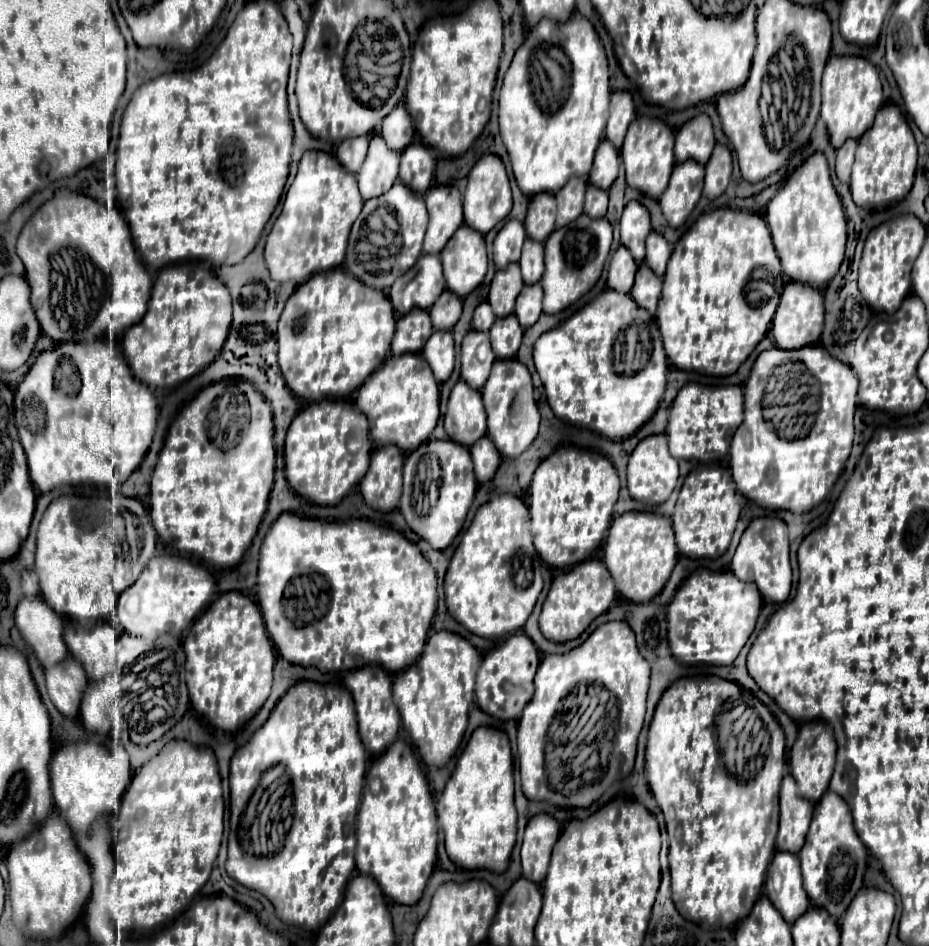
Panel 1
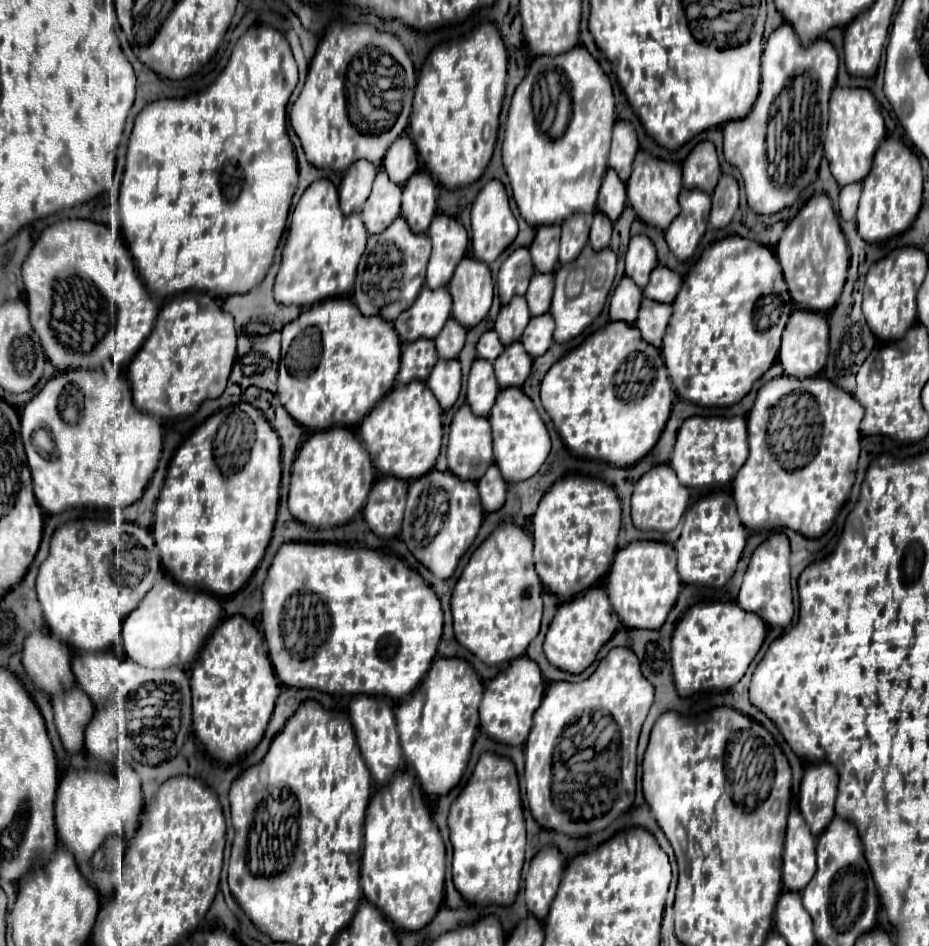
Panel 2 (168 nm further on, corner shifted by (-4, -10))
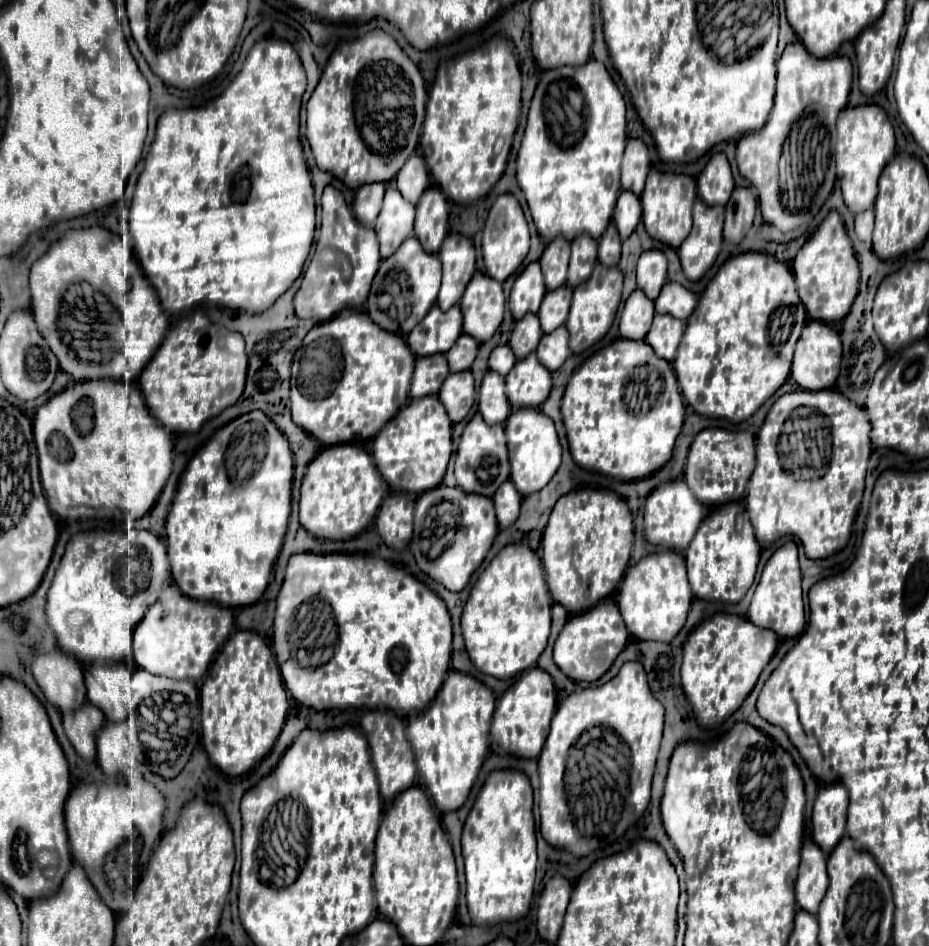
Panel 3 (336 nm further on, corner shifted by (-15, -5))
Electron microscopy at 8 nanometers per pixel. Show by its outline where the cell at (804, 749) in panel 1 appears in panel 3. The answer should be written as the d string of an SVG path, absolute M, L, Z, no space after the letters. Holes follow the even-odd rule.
M841 783L821 785L813 807L813 839L823 853L831 853L845 837L849 795Z

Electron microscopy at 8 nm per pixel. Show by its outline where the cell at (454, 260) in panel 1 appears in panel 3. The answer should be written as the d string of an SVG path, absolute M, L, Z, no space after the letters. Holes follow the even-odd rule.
M475 273L459 303L463 313L463 333L485 343L493 337L503 321L505 295L499 281Z

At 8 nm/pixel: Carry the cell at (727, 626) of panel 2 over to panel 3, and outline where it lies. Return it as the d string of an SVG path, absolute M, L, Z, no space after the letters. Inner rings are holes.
M713 615L703 621L683 645L681 685L701 727L715 729L731 717L745 697L753 691L761 671L777 649L777 635L769 629L755 627L737 615Z

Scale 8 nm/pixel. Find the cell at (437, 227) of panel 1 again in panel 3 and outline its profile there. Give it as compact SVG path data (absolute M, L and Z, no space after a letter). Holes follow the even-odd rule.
M447 235L439 251L443 265L443 283L437 305L447 311L457 305L475 273L475 249L473 243L463 235Z

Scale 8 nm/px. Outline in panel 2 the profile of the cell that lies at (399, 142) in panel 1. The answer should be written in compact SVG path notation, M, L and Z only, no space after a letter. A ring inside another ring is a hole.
M406 134L396 138L396 142L388 148L382 166L388 172L390 180L400 186L420 168L416 146L412 146L412 140Z

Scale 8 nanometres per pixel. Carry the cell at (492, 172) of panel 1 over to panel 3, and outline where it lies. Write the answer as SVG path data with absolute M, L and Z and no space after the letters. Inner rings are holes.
M501 195L497 197L495 205L489 211L485 229L483 229L483 259L487 267L487 275L499 283L509 279L525 261L529 253L529 227L527 219L521 211L519 201L513 195Z

